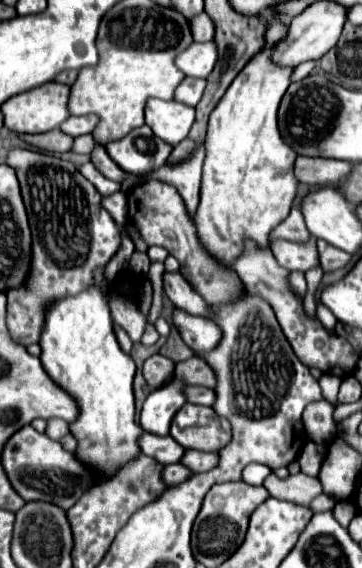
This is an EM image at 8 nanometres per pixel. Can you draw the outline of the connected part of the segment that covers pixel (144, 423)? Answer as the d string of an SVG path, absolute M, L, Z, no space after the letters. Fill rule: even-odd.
M174 378L162 388L150 392L140 414L142 430L166 436L174 414L188 402L184 388L186 388L186 382L182 378Z

